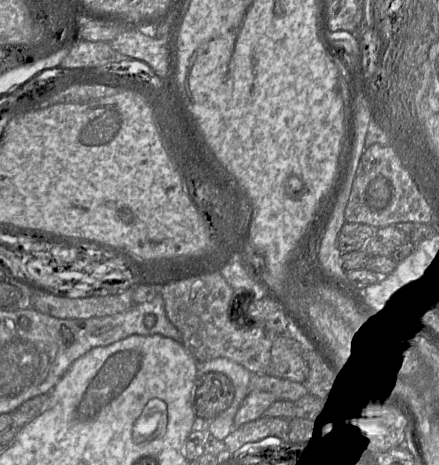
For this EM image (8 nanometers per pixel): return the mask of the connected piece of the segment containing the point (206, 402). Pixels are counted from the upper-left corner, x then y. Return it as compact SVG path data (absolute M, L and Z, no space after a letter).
M209 372L194 389L194 407L197 415L215 418L232 407L237 397L237 384L226 373Z

